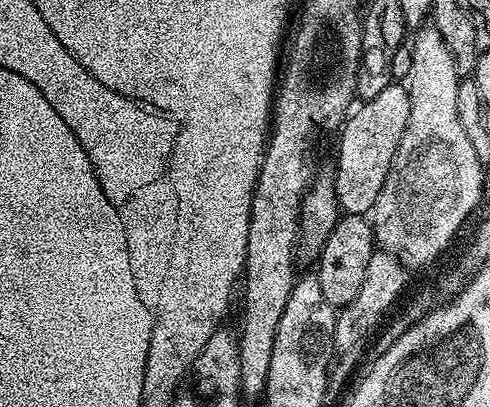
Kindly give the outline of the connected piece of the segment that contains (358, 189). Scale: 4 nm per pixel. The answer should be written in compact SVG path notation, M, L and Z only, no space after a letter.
M390 84L375 99L362 101L346 117L337 142L337 174L332 177L337 203L345 214L368 215L375 200L379 200L383 180L387 180L391 160L407 128L407 116L411 116L408 89L401 84Z

